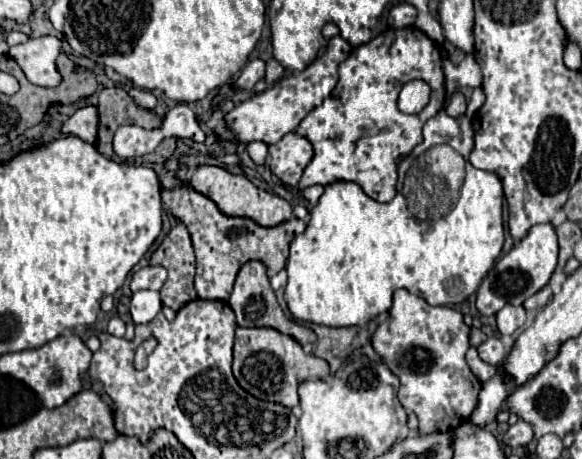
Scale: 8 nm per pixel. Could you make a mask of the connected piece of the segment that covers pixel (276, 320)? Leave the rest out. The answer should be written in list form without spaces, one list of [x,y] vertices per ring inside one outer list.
[[[251,260],[251,262],[245,262],[237,274],[237,280],[235,280],[235,288],[231,292],[231,298],[229,298],[229,306],[233,308],[235,316],[237,316],[237,326],[245,326],[245,328],[261,328],[261,326],[269,326],[269,328],[275,328],[287,336],[293,336],[295,340],[299,340],[301,344],[307,344],[307,342],[315,342],[317,336],[311,328],[307,326],[301,326],[293,320],[289,320],[277,298],[275,298],[275,292],[269,284],[269,278],[265,274],[265,266],[259,262],[259,260]]]

